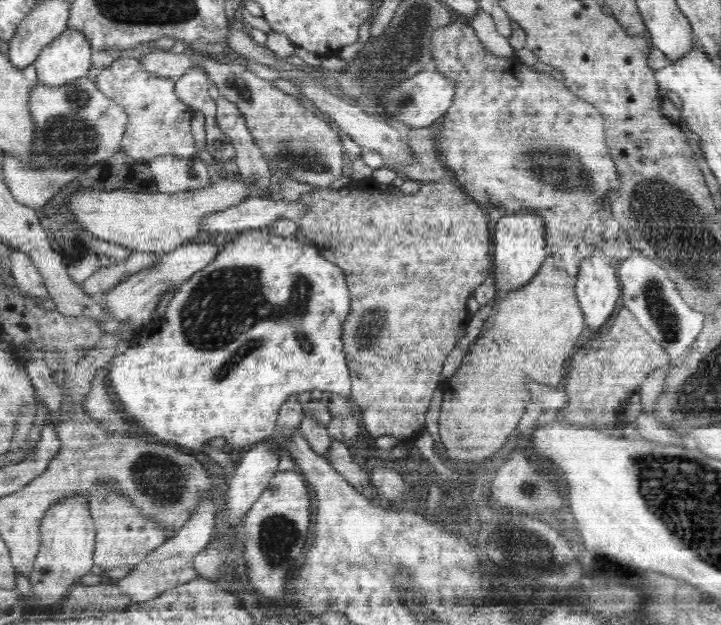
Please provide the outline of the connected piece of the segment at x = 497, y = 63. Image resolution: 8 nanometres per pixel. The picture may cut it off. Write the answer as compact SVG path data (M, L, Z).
M455 16L444 28L433 30L429 52L431 70L449 79L454 90L450 110L443 116L442 130L438 134L438 152L465 194L486 211L494 206L504 210L502 214L506 215L538 215L549 254L559 265L558 270L568 272L574 279L594 250L610 260L604 248L606 224L598 208L604 200L610 202L610 196L618 194L622 184L605 144L605 122L600 111L574 95L564 81L558 82L551 75L542 74L542 70L534 70L534 66L524 66L514 54L510 72L510 58L496 58L488 53L474 34L474 28L460 17Z

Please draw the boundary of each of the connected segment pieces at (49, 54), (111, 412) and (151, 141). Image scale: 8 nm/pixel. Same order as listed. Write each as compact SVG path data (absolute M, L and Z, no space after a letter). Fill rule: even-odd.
M67 30L44 47L33 62L37 79L46 87L64 87L87 76L92 47L80 32Z
M100 368L101 372L94 377L91 383L90 395L83 401L81 407L93 420L103 424L104 428L120 433L122 436L136 437L132 426L124 421L124 416L117 411L116 404L112 403L112 396L108 396L108 385L105 384L108 372L106 368Z
M122 57L108 67L101 69L100 74L94 78L97 88L112 102L124 109L128 122L122 139L122 148L129 160L150 163L152 159L162 158L166 155L196 157L199 150L196 148L191 131L192 116L194 111L184 101L179 99L175 91L175 80L153 75L142 69L142 63L134 57Z

